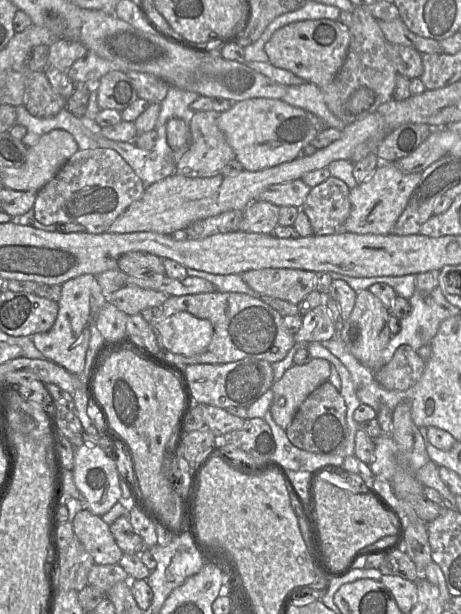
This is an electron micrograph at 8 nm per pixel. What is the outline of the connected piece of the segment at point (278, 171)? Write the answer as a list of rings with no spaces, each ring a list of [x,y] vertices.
[[[376,111],[367,117],[345,126],[341,130],[341,137],[323,149],[317,150],[308,157],[296,158],[290,162],[266,168],[261,171],[245,171],[234,176],[223,176],[221,174],[208,178],[190,178],[179,175],[176,172],[164,177],[160,181],[146,187],[140,199],[133,202],[109,227],[109,233],[132,233],[140,231],[153,231],[161,234],[173,234],[176,230],[186,229],[192,223],[219,215],[226,211],[244,210],[249,204],[257,201],[259,194],[269,186],[301,179],[308,172],[327,167],[336,160],[350,160],[353,150],[362,142],[375,134],[382,127],[382,117]]]

